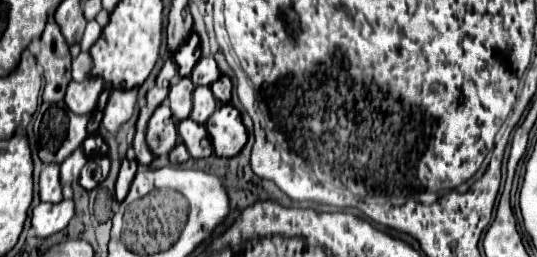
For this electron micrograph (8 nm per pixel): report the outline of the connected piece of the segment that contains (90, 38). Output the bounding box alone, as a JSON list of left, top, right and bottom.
[80,20,102,51]

